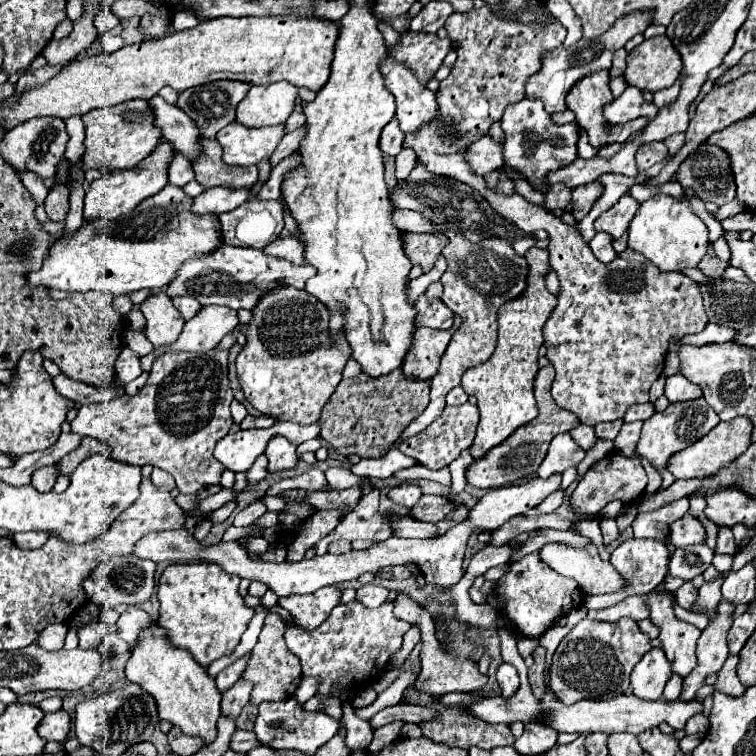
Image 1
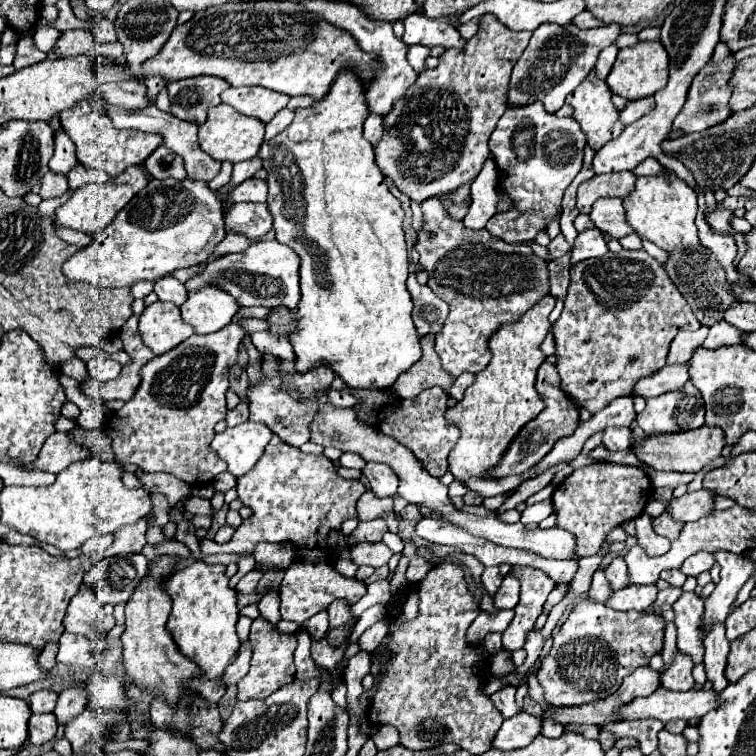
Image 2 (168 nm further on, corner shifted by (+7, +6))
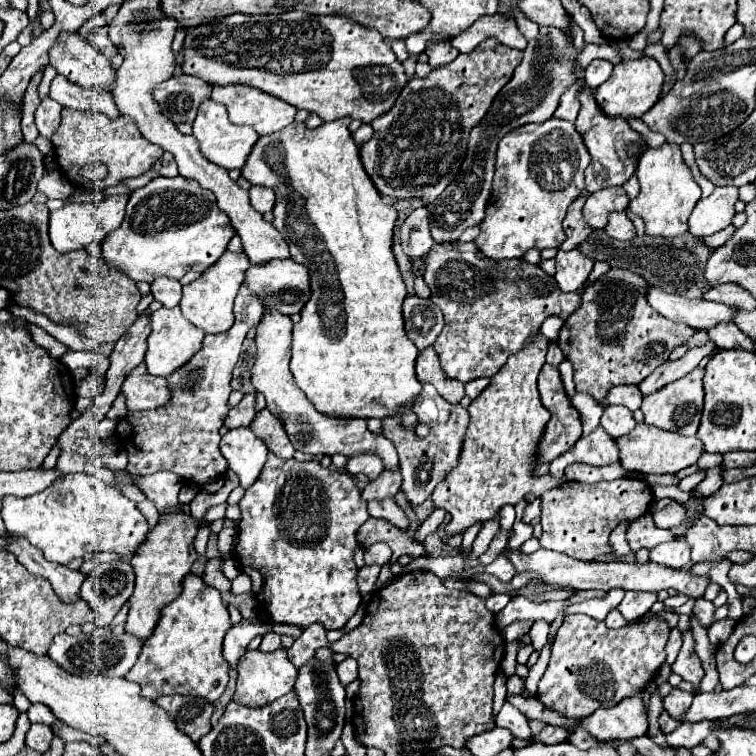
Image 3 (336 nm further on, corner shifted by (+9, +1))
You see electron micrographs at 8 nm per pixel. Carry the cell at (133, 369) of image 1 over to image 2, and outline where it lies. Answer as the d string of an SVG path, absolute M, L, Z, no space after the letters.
M92 358L92 360L88 362L88 370L90 370L90 376L92 376L94 380L104 382L104 380L112 380L112 378L116 378L116 376L120 374L120 370L122 370L122 364L116 362L116 360Z

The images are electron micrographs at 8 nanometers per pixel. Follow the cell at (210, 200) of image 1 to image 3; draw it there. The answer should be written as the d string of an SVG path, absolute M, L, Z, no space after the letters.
M251 186L250 201L252 201L252 207L254 207L258 213L266 213L266 211L272 211L272 207L274 207L274 203L276 203L276 195L274 195L274 191L270 191L268 187Z

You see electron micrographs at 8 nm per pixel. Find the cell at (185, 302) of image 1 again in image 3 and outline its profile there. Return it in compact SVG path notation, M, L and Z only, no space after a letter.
M170 277L154 279L154 283L150 283L150 287L152 287L154 299L160 301L164 307L176 307L182 299L182 285L176 279L170 279Z

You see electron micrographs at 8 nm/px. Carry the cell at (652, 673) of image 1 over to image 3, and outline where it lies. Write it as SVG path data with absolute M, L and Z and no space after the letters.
M642 693L624 699L616 707L598 709L582 719L582 727L602 743L618 747L624 741L642 737L648 731L648 717L642 707Z

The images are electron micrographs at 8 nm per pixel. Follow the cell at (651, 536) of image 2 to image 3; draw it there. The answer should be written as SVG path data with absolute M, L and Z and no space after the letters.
M684 539L662 543L650 551L650 561L672 567L672 569L684 569L684 567L692 565L690 547L686 547Z

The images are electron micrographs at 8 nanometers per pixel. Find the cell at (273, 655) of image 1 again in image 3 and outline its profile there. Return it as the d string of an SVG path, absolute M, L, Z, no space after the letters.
M278 649L274 653L262 653L262 651L248 651L240 661L238 661L238 679L236 679L236 693L234 701L248 705L248 707L262 707L268 705L282 695L286 695L296 681L298 669L290 663L288 655L284 649Z

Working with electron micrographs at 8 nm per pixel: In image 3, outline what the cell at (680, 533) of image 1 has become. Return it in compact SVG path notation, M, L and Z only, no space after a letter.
M646 513L642 517L638 517L636 521L632 521L628 533L626 533L626 539L630 543L630 549L632 551L638 551L638 549L654 549L656 545L664 543L664 541L672 541L672 533L666 531L666 529L658 529L652 521L652 515Z

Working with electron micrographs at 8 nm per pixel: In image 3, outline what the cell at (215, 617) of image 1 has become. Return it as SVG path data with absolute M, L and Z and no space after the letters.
M186 575L182 579L182 595L162 609L154 635L142 645L140 657L126 679L138 683L142 687L140 695L152 701L162 695L194 695L216 701L228 685L228 663L222 655L222 641L230 625L220 591L206 585L202 577Z

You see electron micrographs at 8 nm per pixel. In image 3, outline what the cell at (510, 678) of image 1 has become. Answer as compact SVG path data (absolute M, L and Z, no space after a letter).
M504 703L504 707L500 709L500 713L496 717L496 725L512 731L512 735L518 737L518 739L526 739L526 741L532 739L528 719L516 707L512 707L510 703Z

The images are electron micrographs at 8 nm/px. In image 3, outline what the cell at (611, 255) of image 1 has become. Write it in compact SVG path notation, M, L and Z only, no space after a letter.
M558 251L556 255L556 283L562 291L578 291L584 287L594 261L584 257L580 251Z

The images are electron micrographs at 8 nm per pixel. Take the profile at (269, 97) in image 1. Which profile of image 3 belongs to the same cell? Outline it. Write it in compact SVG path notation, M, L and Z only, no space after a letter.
M214 85L212 89L212 101L218 101L222 105L226 105L228 109L228 115L230 115L230 121L234 125L248 125L252 127L258 135L270 135L274 131L280 131L284 129L286 125L290 125L294 121L294 115L296 115L296 107L292 107L290 103L278 99L278 97L272 97L260 89L254 89L254 87L248 87L248 85Z

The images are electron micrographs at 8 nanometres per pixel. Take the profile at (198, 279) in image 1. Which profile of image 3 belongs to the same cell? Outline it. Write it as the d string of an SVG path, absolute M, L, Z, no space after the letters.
M276 259L264 265L252 265L246 271L246 283L262 299L286 315L300 313L310 299L310 273L292 259Z

